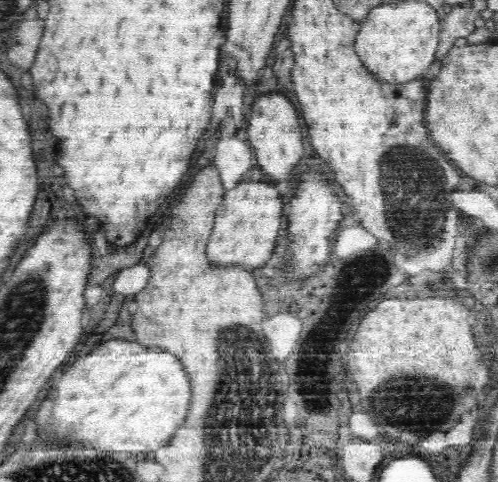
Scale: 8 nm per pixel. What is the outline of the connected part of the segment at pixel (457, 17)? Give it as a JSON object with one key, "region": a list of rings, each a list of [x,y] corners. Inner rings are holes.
{"region":[[[459,6],[446,14],[441,21],[439,32],[439,45],[436,58],[442,61],[449,50],[454,47],[457,38],[466,38],[476,29],[476,20],[481,20],[480,10],[474,10],[471,6]]]}

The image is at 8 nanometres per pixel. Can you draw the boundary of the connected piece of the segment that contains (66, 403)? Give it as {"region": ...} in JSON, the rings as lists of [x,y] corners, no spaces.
{"region":[[[108,340],[88,356],[76,360],[56,384],[36,418],[38,436],[62,436],[74,444],[90,444],[90,448],[108,452],[150,452],[164,446],[176,428],[184,422],[190,408],[190,380],[176,356],[160,348],[144,348],[135,340]]]}

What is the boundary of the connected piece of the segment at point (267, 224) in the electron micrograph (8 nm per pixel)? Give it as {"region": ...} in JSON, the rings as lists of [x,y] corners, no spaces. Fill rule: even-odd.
{"region":[[[244,182],[226,192],[224,202],[216,210],[216,224],[208,242],[208,256],[216,265],[236,265],[251,272],[266,266],[276,246],[284,200],[282,186],[258,182]]]}

